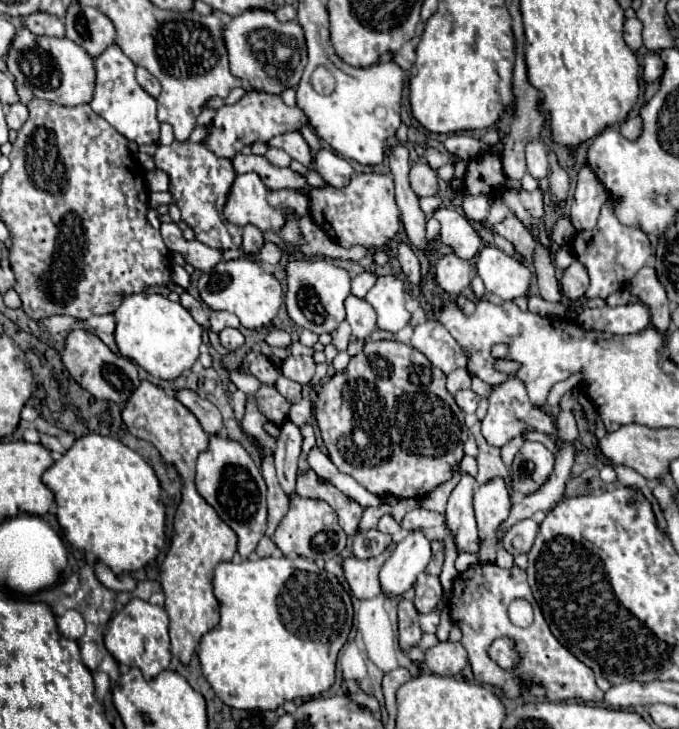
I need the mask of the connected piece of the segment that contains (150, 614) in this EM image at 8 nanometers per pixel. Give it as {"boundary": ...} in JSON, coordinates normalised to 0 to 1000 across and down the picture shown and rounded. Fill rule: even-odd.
{"boundary":[[[193,822],[161,852],[161,863],[155,868],[155,888],[169,901],[172,909],[181,909],[190,915],[205,915],[211,929],[219,934],[249,915],[252,893],[249,893],[246,860],[249,860],[249,846],[240,833],[222,830],[208,822]]]}

